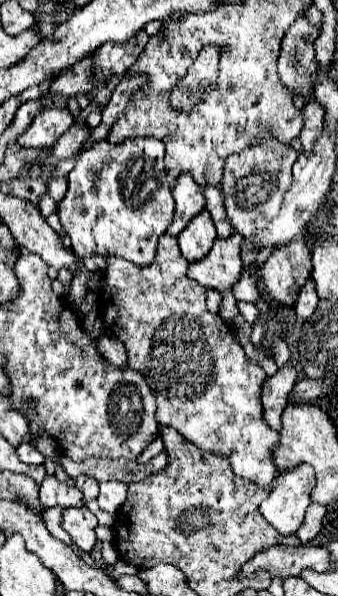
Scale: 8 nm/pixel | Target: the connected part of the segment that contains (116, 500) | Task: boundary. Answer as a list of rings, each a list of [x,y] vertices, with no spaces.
[[[116,481],[100,483],[100,495],[98,495],[100,509],[114,515],[124,505],[126,491],[128,491],[126,483],[116,483]]]

